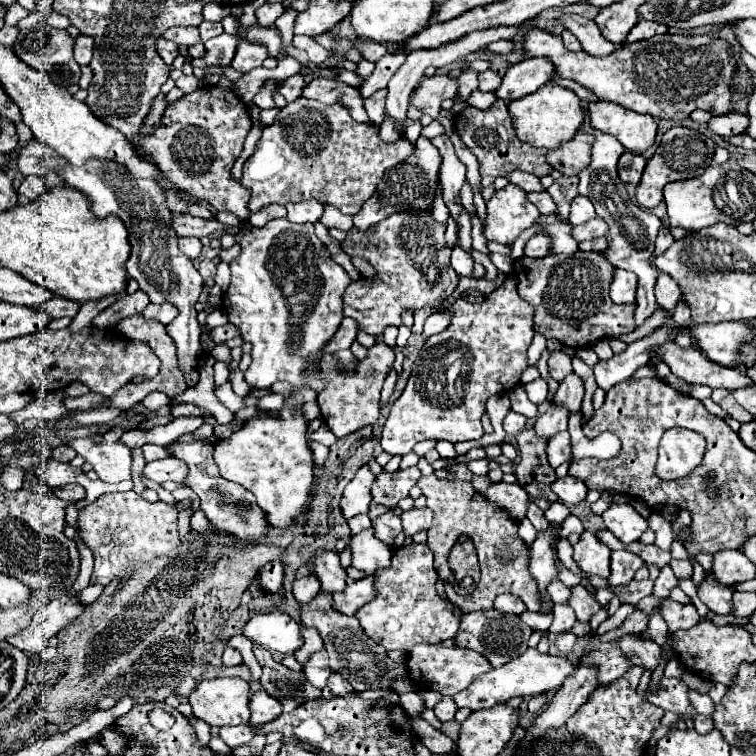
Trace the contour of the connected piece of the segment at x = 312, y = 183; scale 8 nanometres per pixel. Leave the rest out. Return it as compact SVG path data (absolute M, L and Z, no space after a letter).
M298 98L296 102L288 104L278 112L274 124L262 130L262 136L256 144L256 152L244 164L240 184L250 190L250 200L248 200L250 212L258 212L262 206L268 204L286 206L288 202L302 202L316 198L322 204L332 204L340 212L354 216L354 212L362 208L362 200L368 200L374 194L374 188L378 180L382 180L384 172L390 166L402 162L406 156L410 156L412 150L414 144L408 142L406 138L400 138L394 144L382 142L378 138L378 126L358 124L340 104L328 106L322 102Z

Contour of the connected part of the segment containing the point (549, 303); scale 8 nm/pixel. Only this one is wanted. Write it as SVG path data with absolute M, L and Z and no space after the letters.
M576 252L572 256L554 254L542 260L520 258L514 264L518 294L534 306L534 330L546 338L556 338L566 346L592 346L600 338L628 334L636 328L636 304L614 304L608 296L614 266L598 252Z

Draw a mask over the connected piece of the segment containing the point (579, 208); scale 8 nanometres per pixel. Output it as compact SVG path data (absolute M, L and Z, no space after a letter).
M578 196L574 202L572 202L572 210L570 210L570 224L576 226L576 224L584 224L588 220L596 218L596 212L594 212L594 204L590 200L586 200L584 196Z

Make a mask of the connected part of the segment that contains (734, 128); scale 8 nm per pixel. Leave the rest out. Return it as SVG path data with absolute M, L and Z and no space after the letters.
M728 112L724 116L714 116L708 126L714 130L714 134L722 136L722 138L730 138L736 134L746 132L748 128L748 116L740 114L740 112Z

